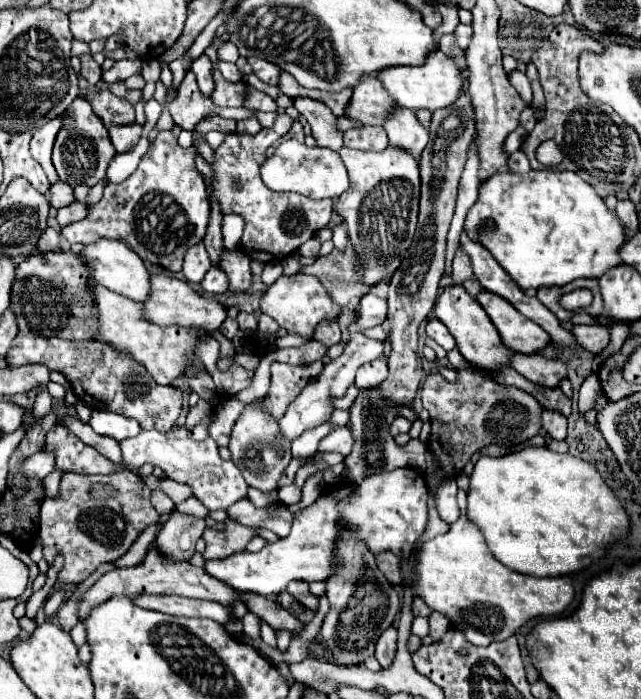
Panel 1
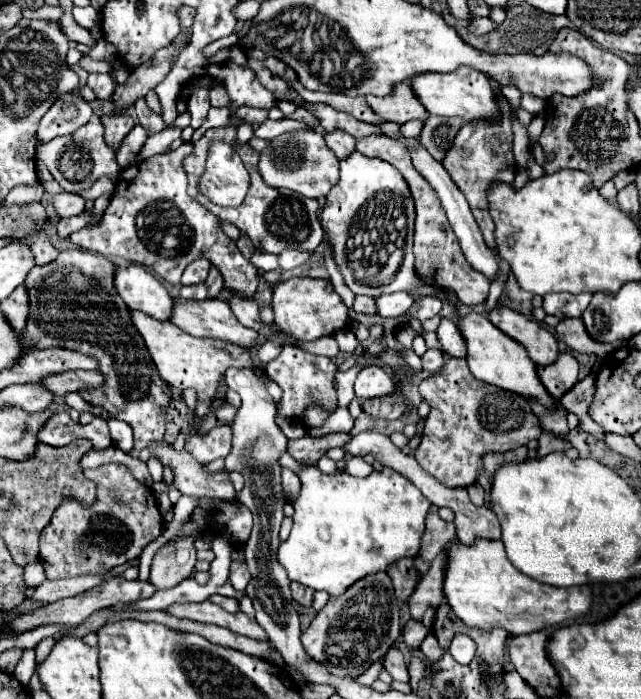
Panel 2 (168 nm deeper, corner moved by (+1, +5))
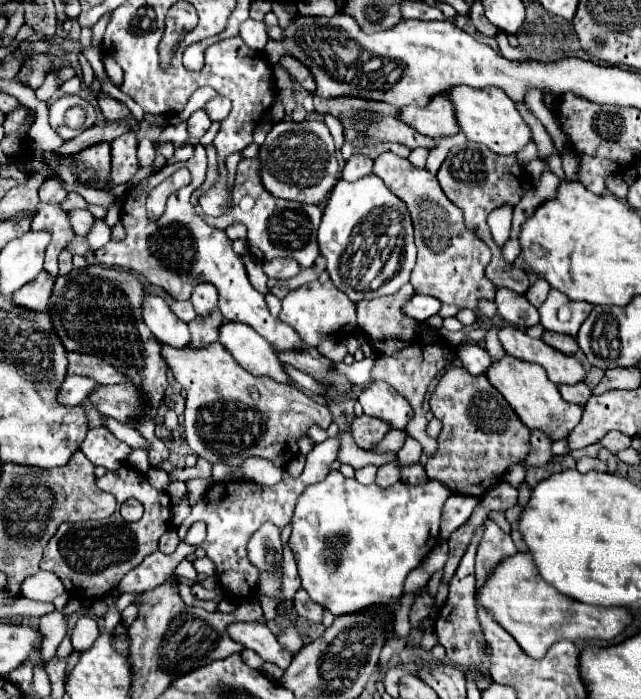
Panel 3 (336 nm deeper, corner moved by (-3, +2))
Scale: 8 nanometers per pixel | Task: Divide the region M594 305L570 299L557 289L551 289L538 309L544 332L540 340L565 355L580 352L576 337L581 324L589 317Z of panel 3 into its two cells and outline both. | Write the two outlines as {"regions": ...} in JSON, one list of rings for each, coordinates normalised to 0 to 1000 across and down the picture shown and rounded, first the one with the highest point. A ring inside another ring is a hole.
{"regions":[[[[860,413],[839,442],[849,472],[899,484],[906,464],[919,454],[927,436],[889,428],[869,413]]],[[[849,472],[842,486],[850,489],[850,494],[860,495],[864,501],[877,504],[881,508],[900,509],[905,504],[902,489],[894,482],[883,482],[883,479]]]]}

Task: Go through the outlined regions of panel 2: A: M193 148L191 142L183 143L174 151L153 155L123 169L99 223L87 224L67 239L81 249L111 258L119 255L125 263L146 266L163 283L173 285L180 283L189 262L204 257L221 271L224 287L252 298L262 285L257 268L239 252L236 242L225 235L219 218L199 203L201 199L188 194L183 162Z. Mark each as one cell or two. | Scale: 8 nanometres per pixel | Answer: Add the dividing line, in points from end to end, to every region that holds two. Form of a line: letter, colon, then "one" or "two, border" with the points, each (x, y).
A: one

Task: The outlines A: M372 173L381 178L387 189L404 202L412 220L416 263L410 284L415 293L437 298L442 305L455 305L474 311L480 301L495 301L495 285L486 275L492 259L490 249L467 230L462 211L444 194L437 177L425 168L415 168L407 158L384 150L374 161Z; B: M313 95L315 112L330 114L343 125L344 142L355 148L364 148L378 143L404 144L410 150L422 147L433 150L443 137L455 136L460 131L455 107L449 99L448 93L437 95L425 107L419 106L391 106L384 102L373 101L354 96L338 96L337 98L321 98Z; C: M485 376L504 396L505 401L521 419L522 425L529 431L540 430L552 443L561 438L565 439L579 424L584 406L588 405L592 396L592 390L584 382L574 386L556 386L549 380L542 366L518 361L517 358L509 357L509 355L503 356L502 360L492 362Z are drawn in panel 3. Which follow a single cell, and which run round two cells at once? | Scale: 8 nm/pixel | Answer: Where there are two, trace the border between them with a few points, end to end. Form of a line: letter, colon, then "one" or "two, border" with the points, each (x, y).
A: one
B: two, border (402, 107), (399, 111), (399, 117), (402, 120), (420, 133), (438, 140)
C: two, border (558, 386), (558, 392), (566, 401), (583, 407)

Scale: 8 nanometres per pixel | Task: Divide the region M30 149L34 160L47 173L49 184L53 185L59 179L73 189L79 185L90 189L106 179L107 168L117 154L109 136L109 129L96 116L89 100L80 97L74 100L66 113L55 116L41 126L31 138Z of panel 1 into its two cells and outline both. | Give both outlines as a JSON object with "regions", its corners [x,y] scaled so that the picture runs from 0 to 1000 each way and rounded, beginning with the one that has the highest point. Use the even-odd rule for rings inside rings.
{"regions":[[[[120,139],[105,155],[103,167],[95,186],[90,187],[81,216],[80,227],[92,258],[108,263],[114,270],[123,265],[133,265],[140,270],[167,255],[167,240],[181,220],[170,185],[150,166],[139,143]]],[[[103,162],[86,166],[83,172],[73,173],[73,177],[64,180],[48,197],[48,222],[66,237],[69,246],[73,247],[76,263],[80,265],[90,260],[92,256],[80,223],[90,187],[95,186],[101,167]]]]}

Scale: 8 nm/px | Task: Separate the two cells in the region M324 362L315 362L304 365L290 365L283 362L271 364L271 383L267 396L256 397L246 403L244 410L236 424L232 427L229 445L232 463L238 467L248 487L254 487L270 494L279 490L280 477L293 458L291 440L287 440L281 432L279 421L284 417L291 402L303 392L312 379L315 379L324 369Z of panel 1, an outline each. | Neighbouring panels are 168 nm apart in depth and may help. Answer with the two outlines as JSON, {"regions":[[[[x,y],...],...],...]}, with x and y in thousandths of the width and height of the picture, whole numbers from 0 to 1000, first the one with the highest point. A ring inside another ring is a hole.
{"regions":[[[[502,515],[460,524],[441,518],[424,519],[421,555],[417,567],[409,569],[410,582],[437,602],[454,575],[487,542],[498,538],[505,522]]],[[[399,568],[384,577],[368,607],[362,611],[357,637],[362,662],[371,668],[387,697],[396,697],[421,707],[435,701],[437,682],[457,655],[454,629],[448,629],[438,618],[435,602],[409,579],[409,569]]]]}

